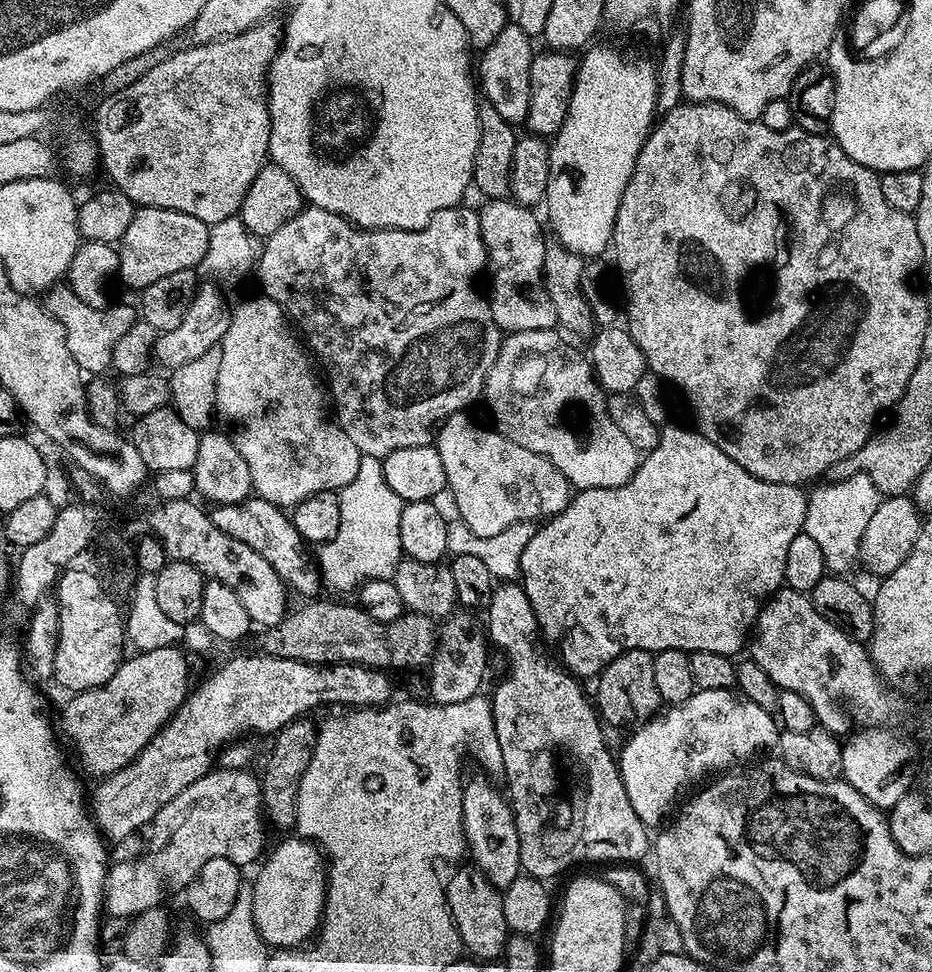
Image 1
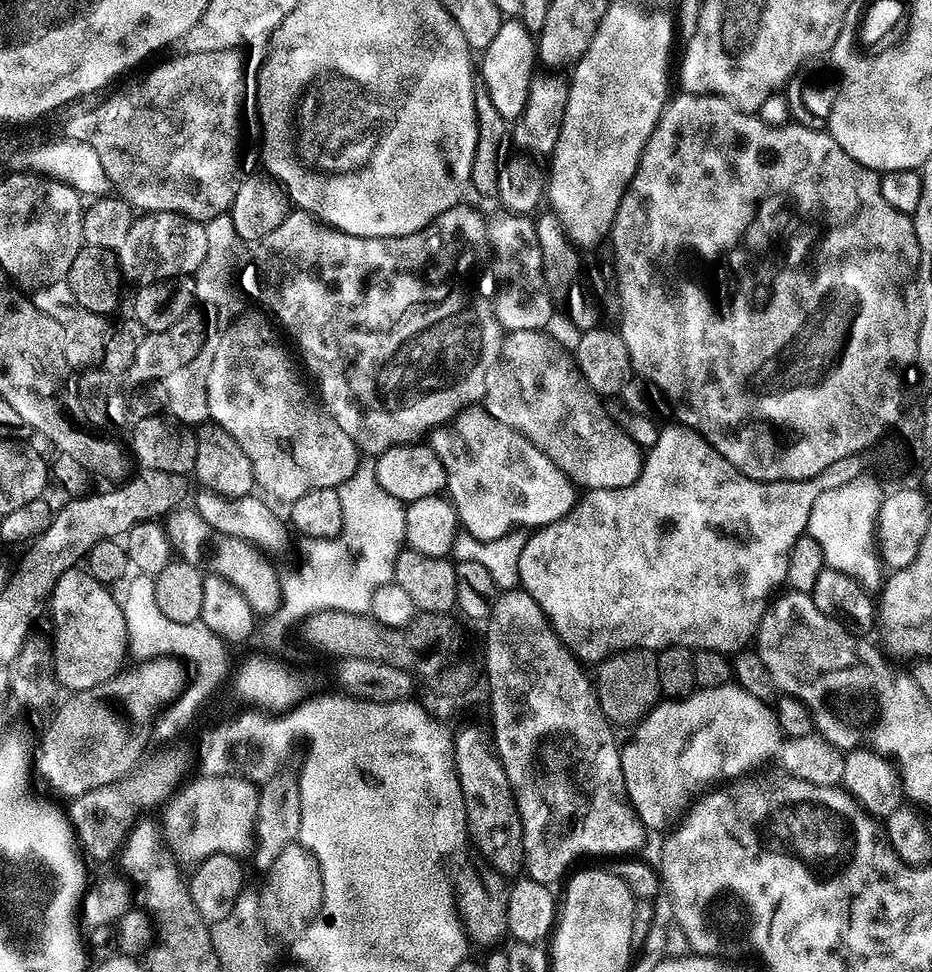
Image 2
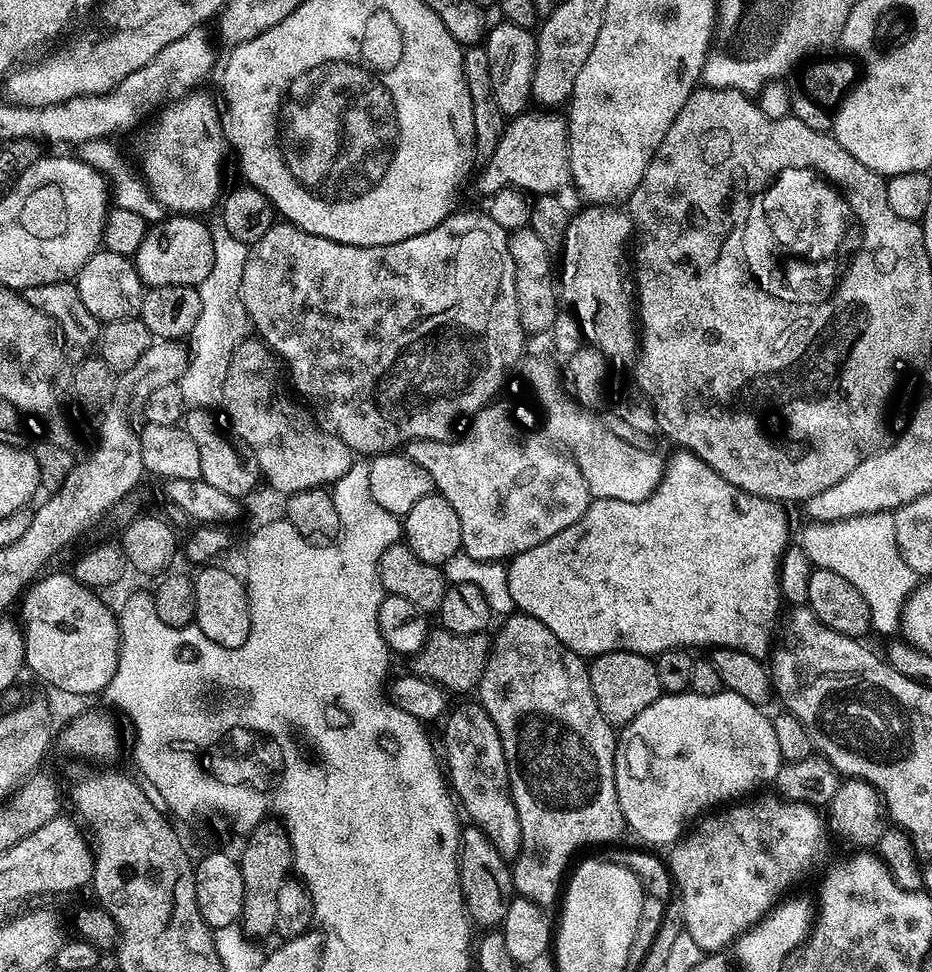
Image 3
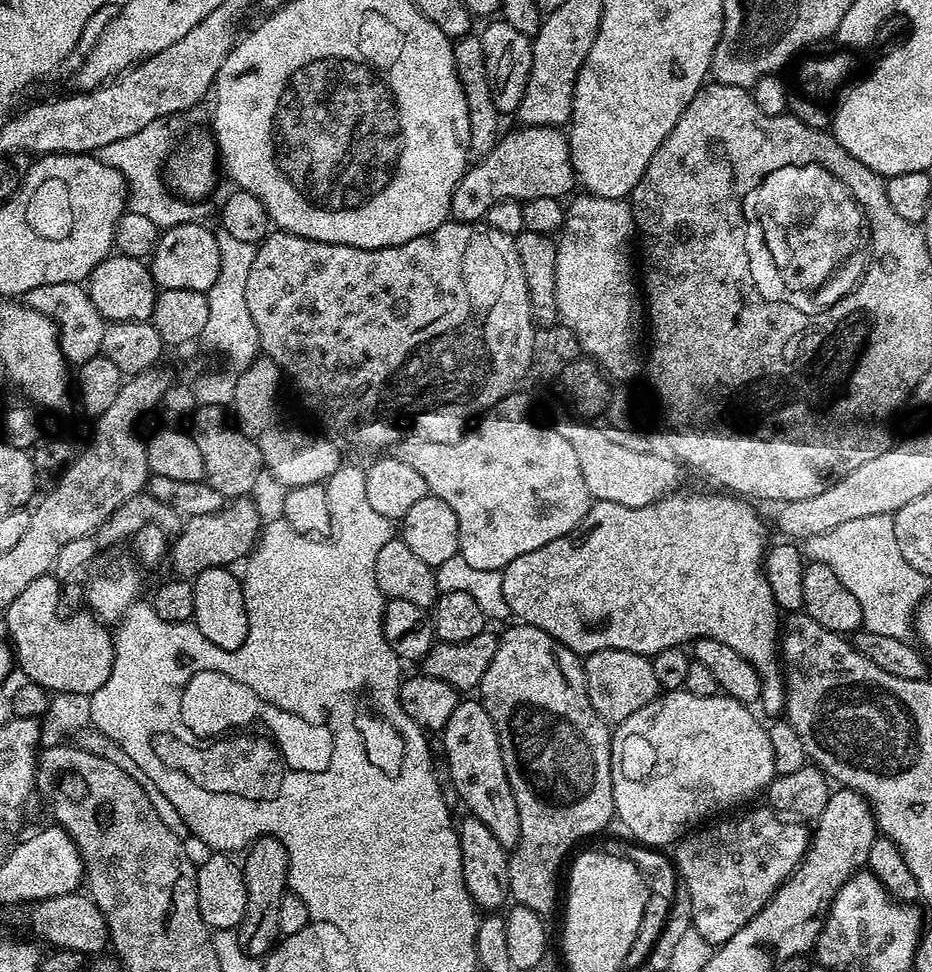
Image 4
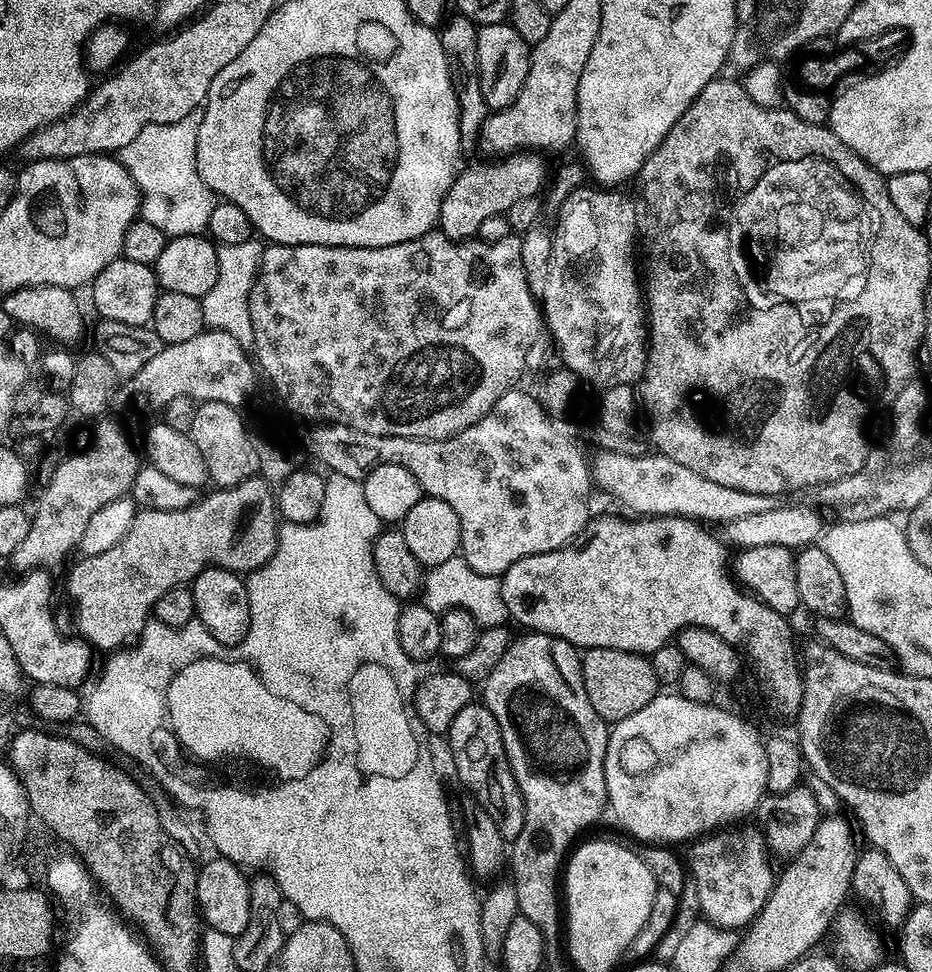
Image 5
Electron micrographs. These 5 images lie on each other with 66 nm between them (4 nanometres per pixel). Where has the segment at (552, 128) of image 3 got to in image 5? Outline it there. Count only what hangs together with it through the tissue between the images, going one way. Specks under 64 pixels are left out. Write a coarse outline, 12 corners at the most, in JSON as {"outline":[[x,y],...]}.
{"outline":[[521,150],[465,167],[439,231],[475,237],[486,218],[540,196],[543,155]]}

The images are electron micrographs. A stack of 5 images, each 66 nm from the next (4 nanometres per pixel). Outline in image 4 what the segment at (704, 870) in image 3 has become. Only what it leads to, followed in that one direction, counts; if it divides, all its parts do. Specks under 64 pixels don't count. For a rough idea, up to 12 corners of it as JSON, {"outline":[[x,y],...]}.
{"outline":[[771,807],[675,845],[692,927],[738,934],[799,866],[810,832]]}

